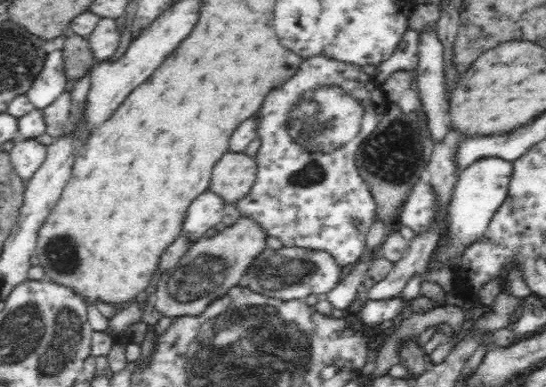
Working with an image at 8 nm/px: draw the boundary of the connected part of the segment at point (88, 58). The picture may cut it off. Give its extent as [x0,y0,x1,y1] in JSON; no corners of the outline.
[62,33,96,81]

